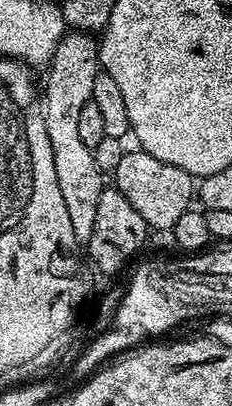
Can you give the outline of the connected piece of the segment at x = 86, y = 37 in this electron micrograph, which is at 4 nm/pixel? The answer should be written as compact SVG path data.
M68 31L57 43L57 51L46 70L47 86L41 89L45 131L49 135L49 147L53 147L53 168L57 170L57 183L61 186L61 196L65 198L73 235L79 243L86 243L89 235L93 235L97 203L105 188L105 177L97 167L95 154L85 147L77 127L81 107L91 101L93 79L97 79L99 72L99 41L90 33Z

